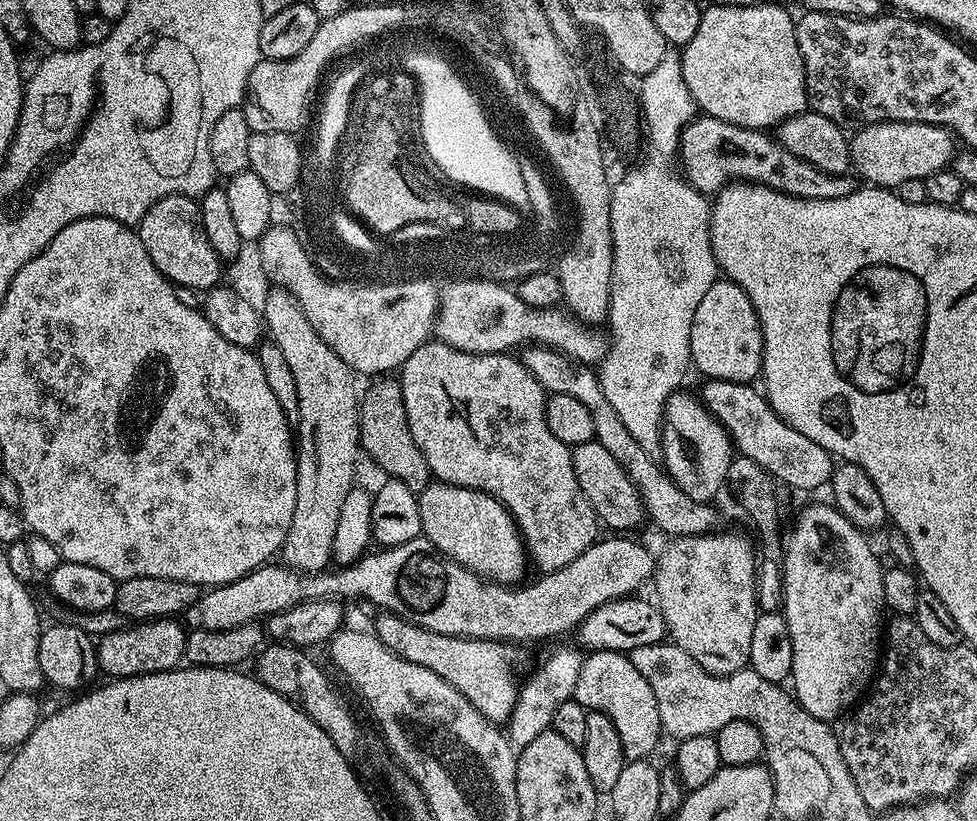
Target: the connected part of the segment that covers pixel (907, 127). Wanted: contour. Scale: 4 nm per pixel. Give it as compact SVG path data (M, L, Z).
M887 120L881 124L865 124L855 135L850 140L852 168L861 177L864 175L869 185L889 190L898 189L902 182L910 179L924 180L930 174L949 167L958 151L957 137L937 124Z

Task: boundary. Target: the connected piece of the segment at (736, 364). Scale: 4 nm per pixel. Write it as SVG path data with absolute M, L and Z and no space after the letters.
M717 278L714 286L698 302L694 322L690 326L691 367L701 372L701 377L726 382L752 384L761 375L764 357L762 326L746 290L727 278Z

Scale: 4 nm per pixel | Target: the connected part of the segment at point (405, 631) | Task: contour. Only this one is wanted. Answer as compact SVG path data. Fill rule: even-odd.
M381 611L374 633L394 654L434 670L438 678L446 678L454 690L458 690L488 720L500 726L512 716L518 699L516 680L516 652L511 643L502 640L471 640L465 636L447 636L434 630L426 630L409 620L403 620L392 612Z

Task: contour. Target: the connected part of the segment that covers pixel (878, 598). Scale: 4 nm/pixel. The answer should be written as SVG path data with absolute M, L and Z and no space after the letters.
M825 502L825 504L806 505L800 512L800 524L794 525L792 533L789 536L787 533L786 536L783 562L784 607L782 611L786 618L786 626L790 630L790 642L794 645L794 662L792 663L790 688L795 695L796 701L807 712L814 714L814 718L818 718L819 720L835 721L835 716L841 715L840 717L843 717L861 699L862 693L873 683L874 677L877 675L878 661L882 656L882 620L880 624L880 611L885 611L886 608L884 595L882 594L884 568L882 567L882 563L880 564L879 558L876 557L875 550L868 545L868 540L864 536L867 535L861 529L855 528L839 510L828 502Z

